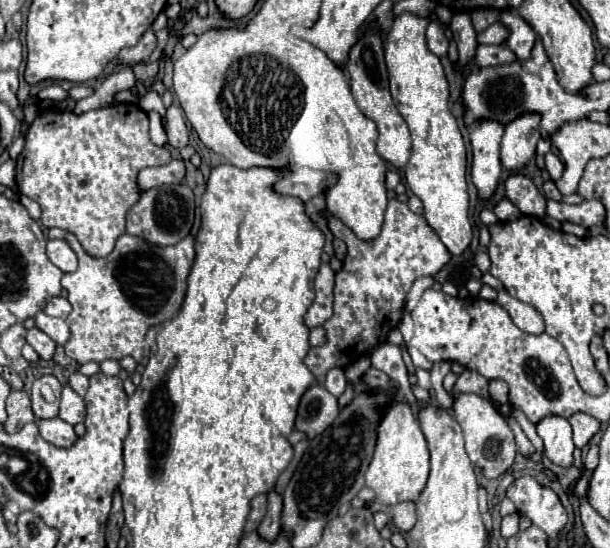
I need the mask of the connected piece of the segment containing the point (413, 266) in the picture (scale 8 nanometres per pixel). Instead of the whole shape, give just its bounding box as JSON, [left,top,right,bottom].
[305,200,451,384]

